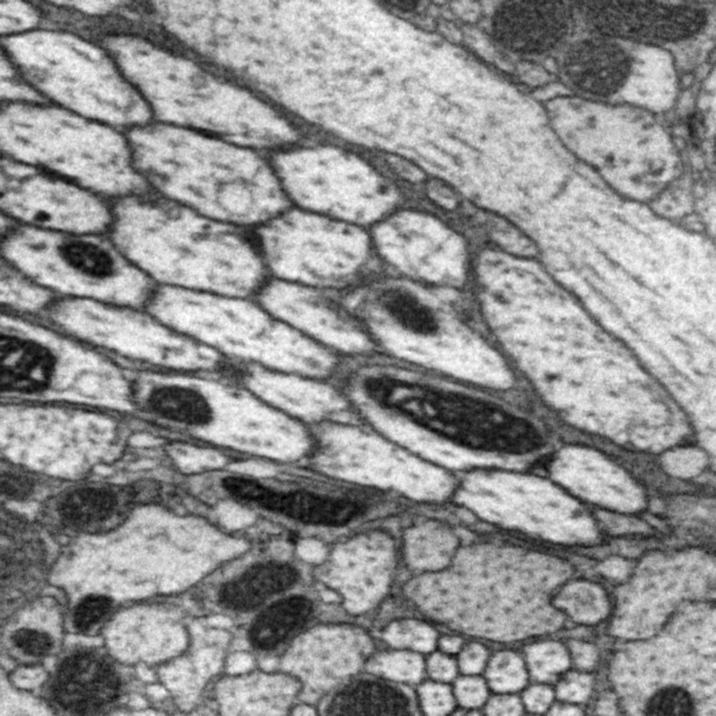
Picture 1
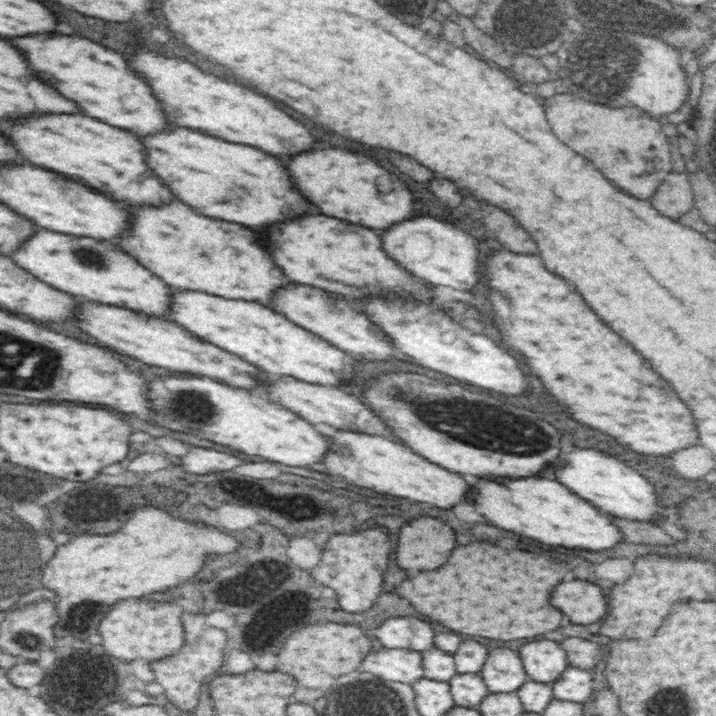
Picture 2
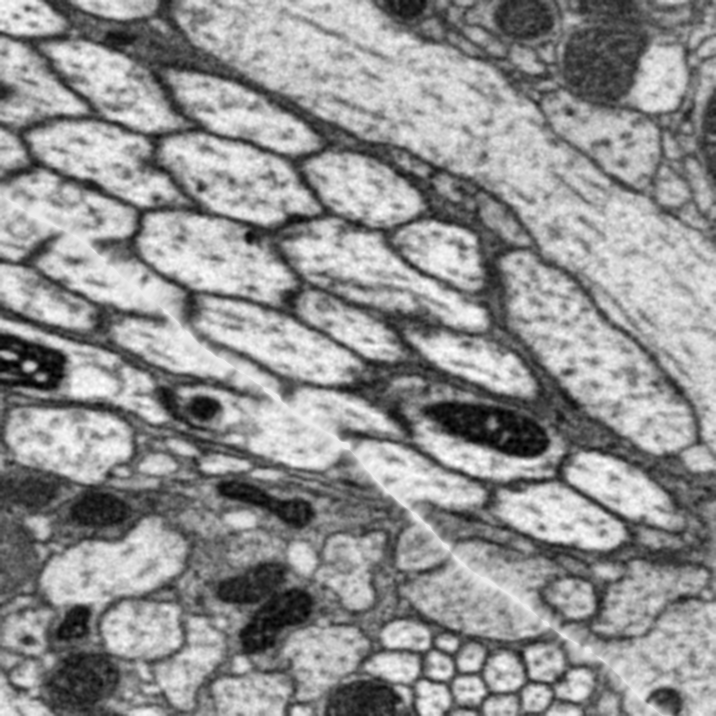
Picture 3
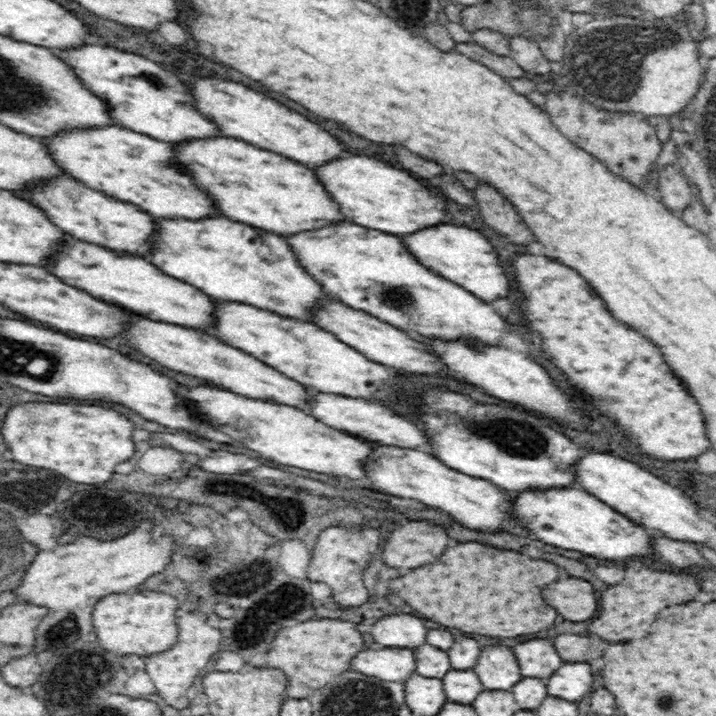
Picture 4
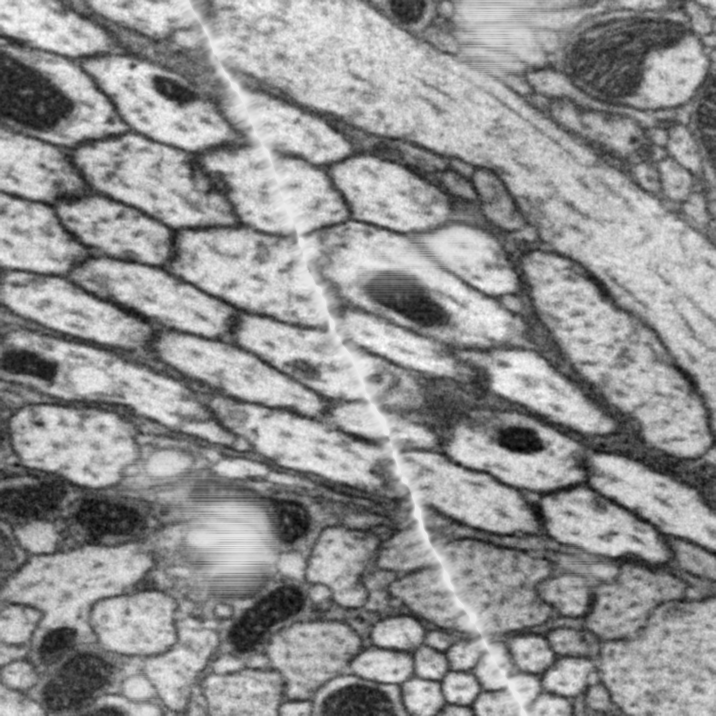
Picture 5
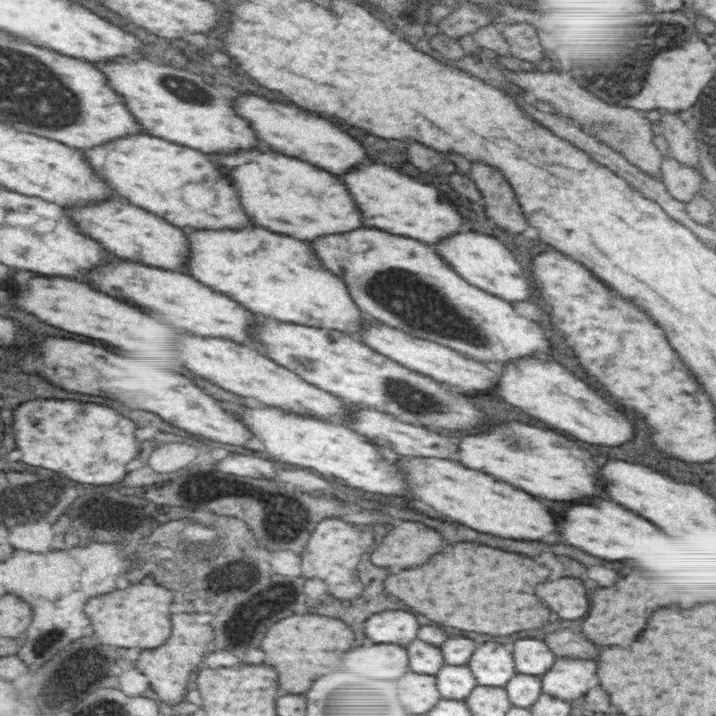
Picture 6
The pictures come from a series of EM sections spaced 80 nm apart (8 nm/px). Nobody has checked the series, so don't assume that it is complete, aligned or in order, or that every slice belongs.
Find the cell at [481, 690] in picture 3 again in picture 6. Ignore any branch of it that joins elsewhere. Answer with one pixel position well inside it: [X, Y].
[457, 683]

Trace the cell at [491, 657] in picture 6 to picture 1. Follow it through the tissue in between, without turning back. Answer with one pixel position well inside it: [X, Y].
[507, 672]

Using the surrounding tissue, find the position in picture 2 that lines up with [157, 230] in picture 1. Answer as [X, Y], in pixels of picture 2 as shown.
[157, 230]

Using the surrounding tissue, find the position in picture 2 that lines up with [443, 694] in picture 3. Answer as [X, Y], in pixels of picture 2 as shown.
[440, 692]

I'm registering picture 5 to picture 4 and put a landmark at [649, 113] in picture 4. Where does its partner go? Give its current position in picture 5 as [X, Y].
[647, 109]

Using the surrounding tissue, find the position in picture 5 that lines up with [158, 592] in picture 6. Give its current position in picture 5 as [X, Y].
[160, 596]

